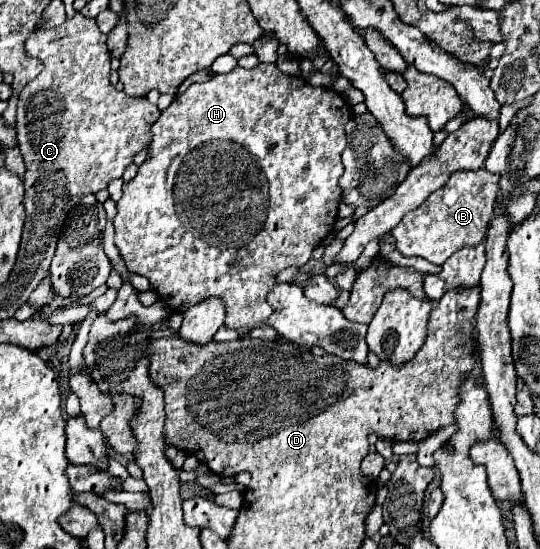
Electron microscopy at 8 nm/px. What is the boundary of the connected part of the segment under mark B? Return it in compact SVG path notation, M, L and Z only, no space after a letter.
M485 168L453 174L447 184L435 190L419 208L407 212L391 232L395 248L403 256L421 256L433 264L443 264L463 246L479 244L485 238L485 224L493 218L499 196L499 174Z

